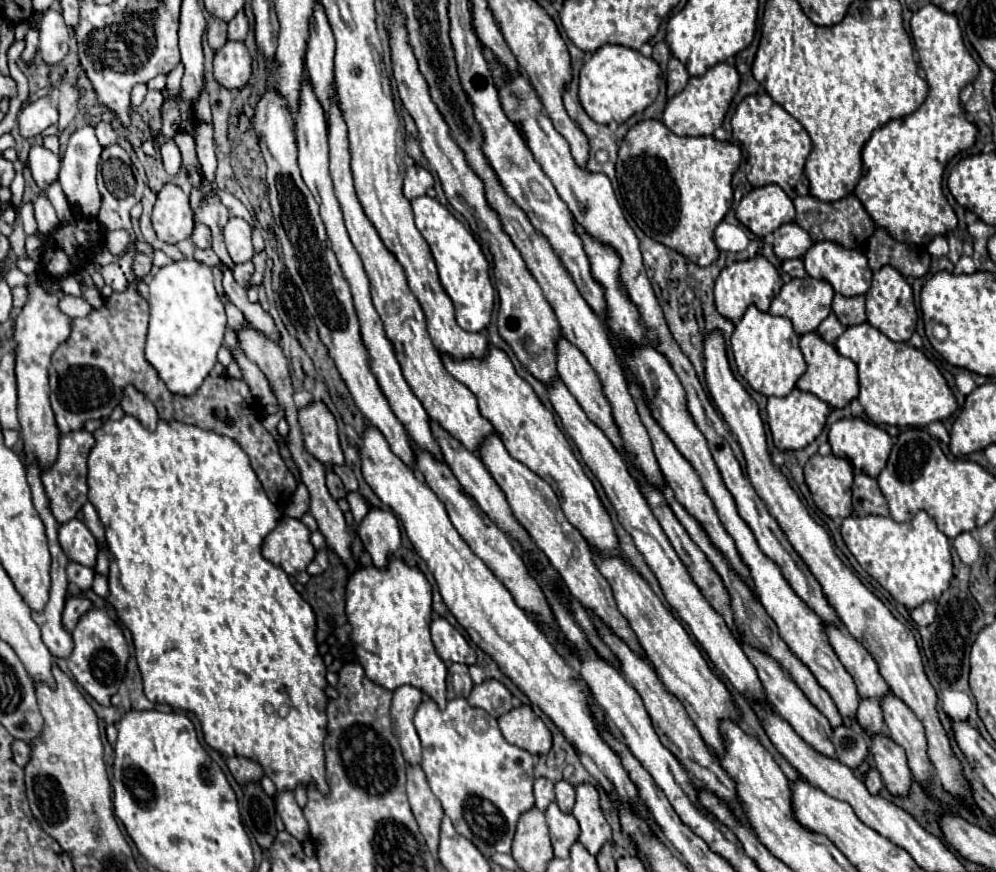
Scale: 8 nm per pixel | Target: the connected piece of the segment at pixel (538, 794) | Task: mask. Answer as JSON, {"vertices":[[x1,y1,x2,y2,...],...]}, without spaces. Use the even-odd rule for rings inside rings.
{"vertices":[[535,779,535,807,539,811,545,811,551,801,555,801,555,791,553,791,553,781,549,779]]}

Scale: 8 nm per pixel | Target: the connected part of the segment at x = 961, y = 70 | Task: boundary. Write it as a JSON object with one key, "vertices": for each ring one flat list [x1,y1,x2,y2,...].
{"vertices":[[927,5,913,13,910,34,917,47,919,67,925,71,929,95,915,113,889,121,867,141,861,155,863,177,855,187,855,195,875,225,883,227,893,239,899,239,901,243,927,245,933,237,947,237,957,227,955,211,943,195,941,181,946,164,957,153,973,147,976,141,978,129,966,119,959,93,979,75,979,65,965,49,953,13]]}

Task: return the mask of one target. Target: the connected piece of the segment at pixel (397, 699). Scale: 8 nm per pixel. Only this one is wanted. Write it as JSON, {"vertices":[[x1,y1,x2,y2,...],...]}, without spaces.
{"vertices":[[403,685,393,691,393,707,391,707,393,733,399,739,403,757,409,767,421,765,421,741,413,725,413,717,421,703,421,697,423,693,409,685]]}

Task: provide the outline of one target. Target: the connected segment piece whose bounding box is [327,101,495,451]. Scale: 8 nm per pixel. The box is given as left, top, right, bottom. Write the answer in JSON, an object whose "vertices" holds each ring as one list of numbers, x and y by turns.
{"vertices":[[335,101,331,103,329,115,327,115,327,127,329,127,329,171,331,171,335,195,339,199,351,243,355,245,355,249,363,261,365,273,371,281,373,305,383,321,387,339,391,339,391,343,395,347,395,355,399,359,403,377,407,379,411,391,415,391,415,395,423,403,423,407,427,407,429,417,439,421,441,427,445,431,449,431,457,441,461,441,469,451,475,451,479,447,481,439,495,431,493,431,491,423,481,417,481,413,477,409,475,395,463,383,459,383,455,377,451,377,449,371,445,369,439,351,433,347,433,343,429,339,423,309,407,285,403,267,399,267,399,261,395,259,395,255,391,255,391,251,387,251,387,247,379,239,379,233,375,231,373,223,367,219,367,215,355,195,355,187,353,187,353,179,351,179,351,151,349,151,349,143,347,143,347,125,345,125,341,109]]}

